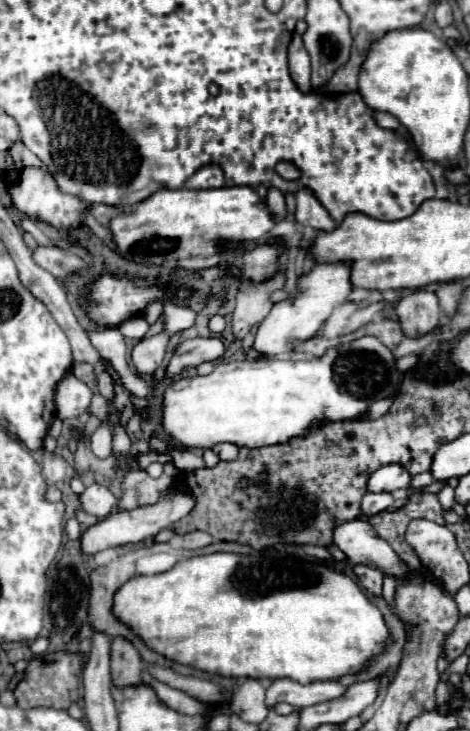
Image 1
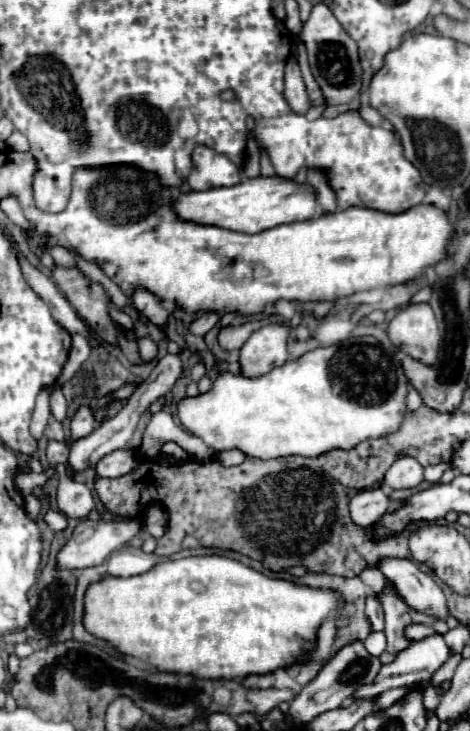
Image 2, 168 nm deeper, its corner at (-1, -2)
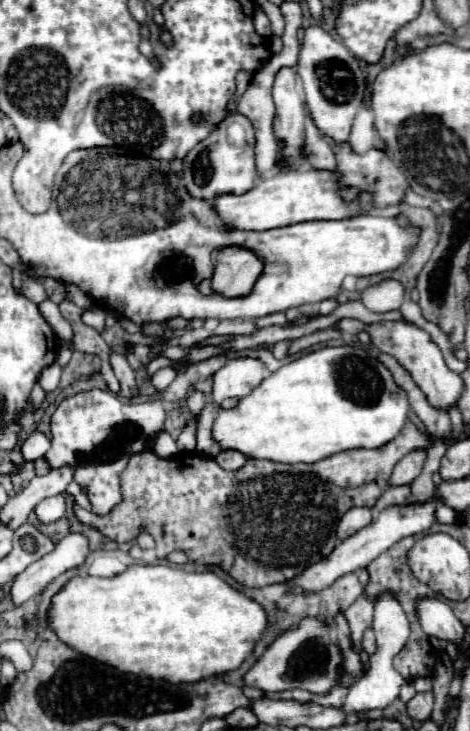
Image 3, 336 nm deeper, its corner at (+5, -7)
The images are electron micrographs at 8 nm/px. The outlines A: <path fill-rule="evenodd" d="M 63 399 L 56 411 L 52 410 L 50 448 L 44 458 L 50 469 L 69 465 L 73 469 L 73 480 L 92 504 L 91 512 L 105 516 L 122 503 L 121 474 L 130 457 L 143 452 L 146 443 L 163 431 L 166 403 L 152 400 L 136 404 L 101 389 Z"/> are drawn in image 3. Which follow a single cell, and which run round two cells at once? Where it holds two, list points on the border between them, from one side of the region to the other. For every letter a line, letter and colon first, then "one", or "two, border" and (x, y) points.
A: one

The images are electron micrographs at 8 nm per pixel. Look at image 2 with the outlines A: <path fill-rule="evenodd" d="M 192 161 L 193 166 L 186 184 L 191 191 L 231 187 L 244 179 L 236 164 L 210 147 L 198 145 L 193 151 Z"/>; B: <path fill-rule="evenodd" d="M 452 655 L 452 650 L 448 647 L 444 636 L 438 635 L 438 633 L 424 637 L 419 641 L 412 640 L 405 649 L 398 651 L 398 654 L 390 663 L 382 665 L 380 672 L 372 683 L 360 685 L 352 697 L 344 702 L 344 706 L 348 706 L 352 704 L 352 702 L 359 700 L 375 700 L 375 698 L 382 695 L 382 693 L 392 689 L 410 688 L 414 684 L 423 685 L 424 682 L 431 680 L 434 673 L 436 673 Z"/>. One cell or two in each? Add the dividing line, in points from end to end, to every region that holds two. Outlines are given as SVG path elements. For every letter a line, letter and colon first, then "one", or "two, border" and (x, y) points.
A: one
B: one

